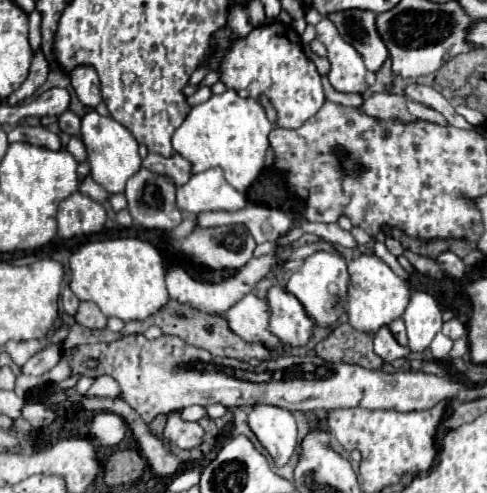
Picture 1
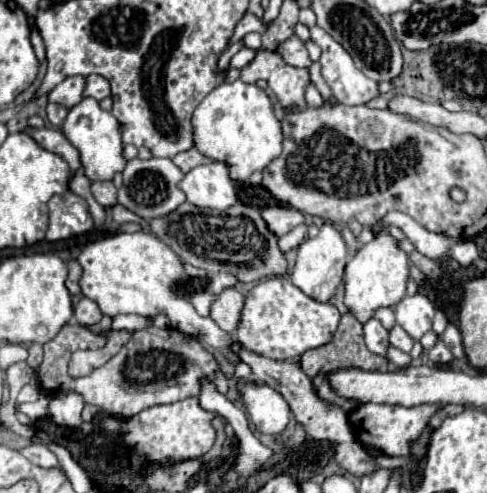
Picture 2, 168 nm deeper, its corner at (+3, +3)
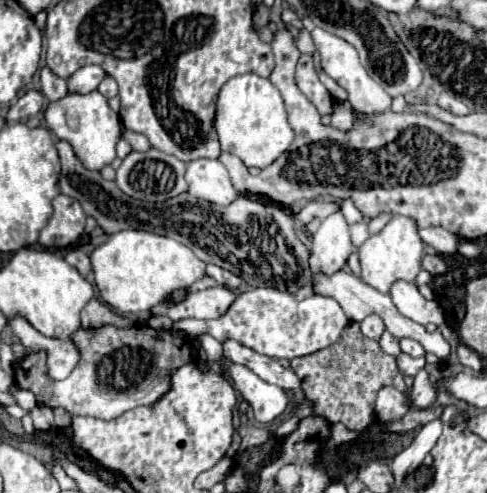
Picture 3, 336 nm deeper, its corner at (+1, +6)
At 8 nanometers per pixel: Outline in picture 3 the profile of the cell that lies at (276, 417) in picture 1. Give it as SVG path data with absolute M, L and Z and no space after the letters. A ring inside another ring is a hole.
M231 364L229 376L233 378L235 388L241 392L241 396L253 408L255 420L259 420L261 424L269 424L285 412L287 394L283 388L261 380L255 372L251 372L249 368L245 368L241 364Z

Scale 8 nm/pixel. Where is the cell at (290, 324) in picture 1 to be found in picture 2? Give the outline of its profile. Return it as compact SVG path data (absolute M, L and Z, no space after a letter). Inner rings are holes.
M273 277L255 285L247 297L241 311L239 327L235 329L237 343L241 347L277 361L299 357L309 349L327 345L339 325L341 313L331 303L319 303L295 287L289 279Z

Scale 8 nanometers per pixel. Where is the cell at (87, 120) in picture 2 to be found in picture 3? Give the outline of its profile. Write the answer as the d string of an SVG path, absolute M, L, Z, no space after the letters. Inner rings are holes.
M97 90L85 96L67 94L65 98L49 104L45 112L45 122L57 138L67 140L73 146L75 156L81 160L85 168L103 170L115 160L115 146L121 138L121 120L119 114L109 108L107 98L101 96Z

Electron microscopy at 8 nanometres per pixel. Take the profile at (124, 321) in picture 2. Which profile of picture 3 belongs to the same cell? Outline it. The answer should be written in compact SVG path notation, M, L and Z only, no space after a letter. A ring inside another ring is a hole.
M215 286L199 292L187 294L185 300L177 304L159 304L155 306L155 314L165 314L171 320L183 320L183 318L219 318L223 316L229 306L235 302L237 294L225 286Z

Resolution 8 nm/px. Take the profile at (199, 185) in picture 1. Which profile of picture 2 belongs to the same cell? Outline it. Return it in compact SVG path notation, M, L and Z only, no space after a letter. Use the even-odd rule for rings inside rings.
M223 163L193 167L179 183L179 189L187 195L189 203L203 209L217 209L219 213L237 201L237 189Z

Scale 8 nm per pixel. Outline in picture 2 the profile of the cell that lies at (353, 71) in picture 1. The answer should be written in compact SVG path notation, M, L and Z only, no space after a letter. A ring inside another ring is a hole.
M313 27L311 41L321 47L321 75L341 103L365 105L379 97L379 85L355 67L351 55L331 35L321 27Z

